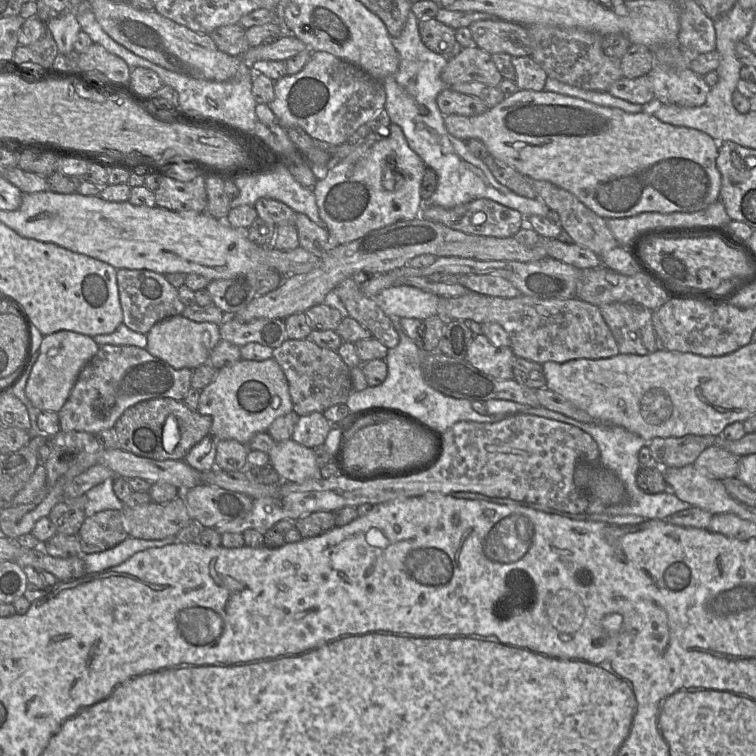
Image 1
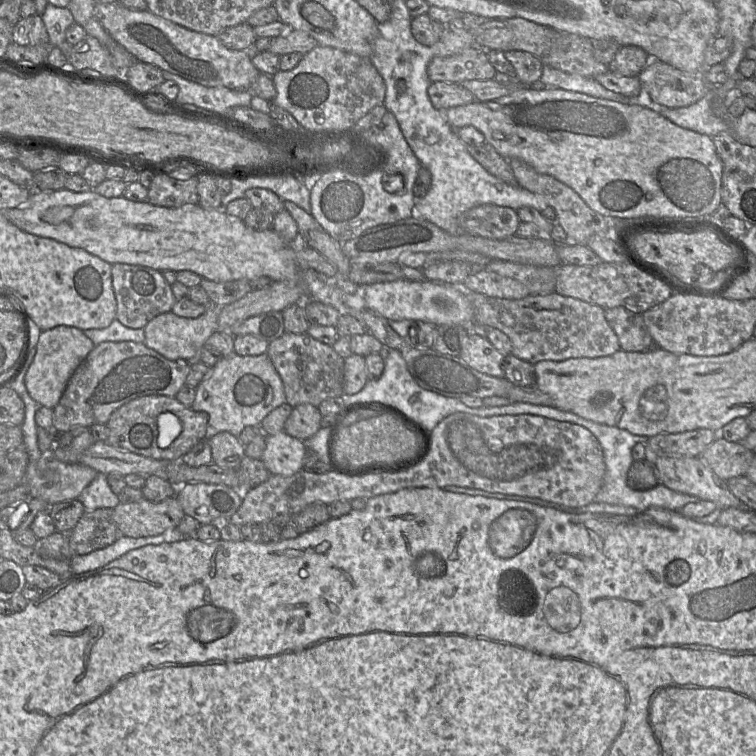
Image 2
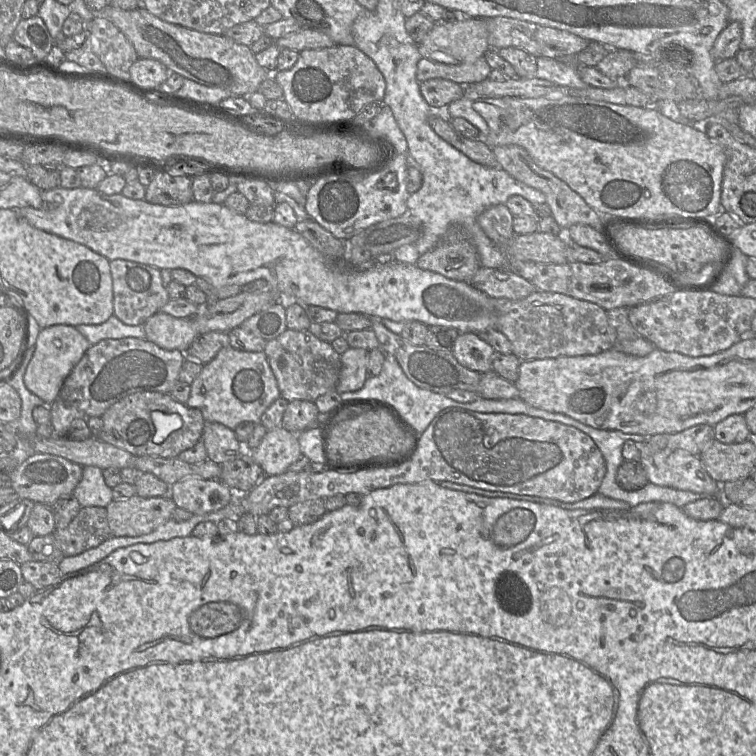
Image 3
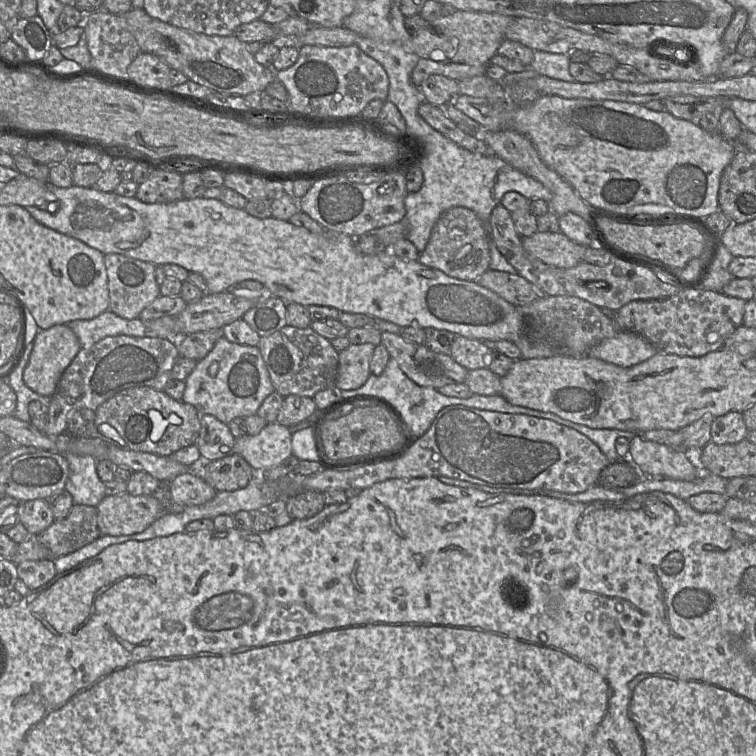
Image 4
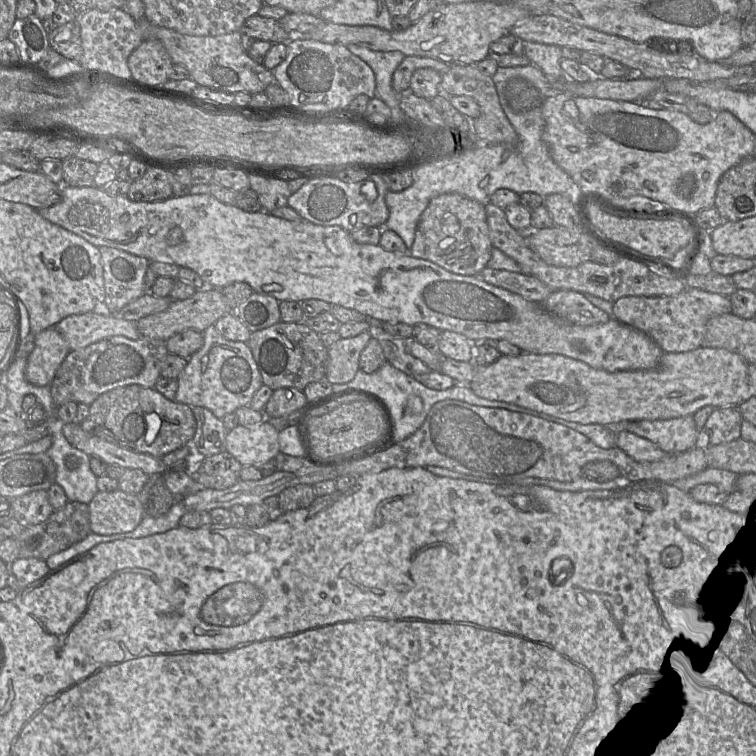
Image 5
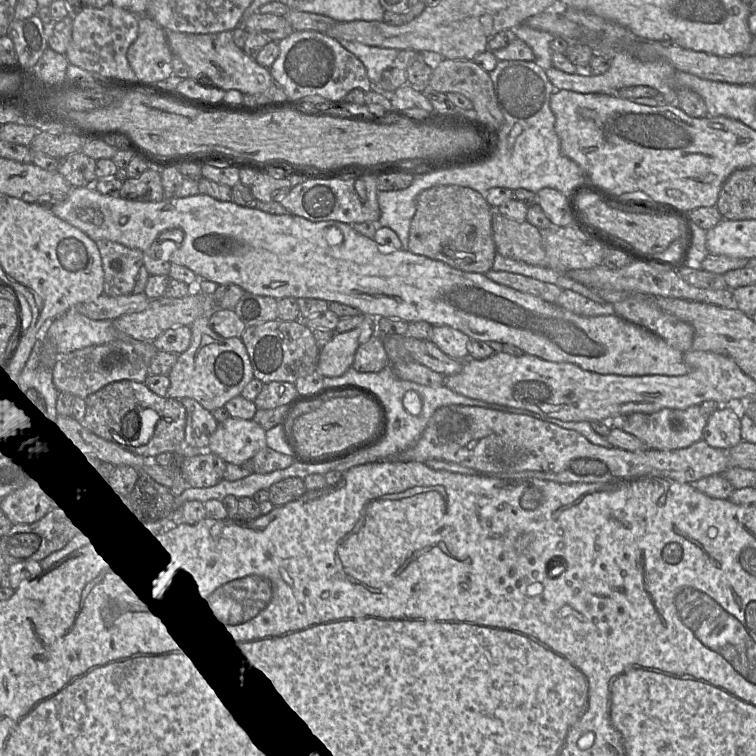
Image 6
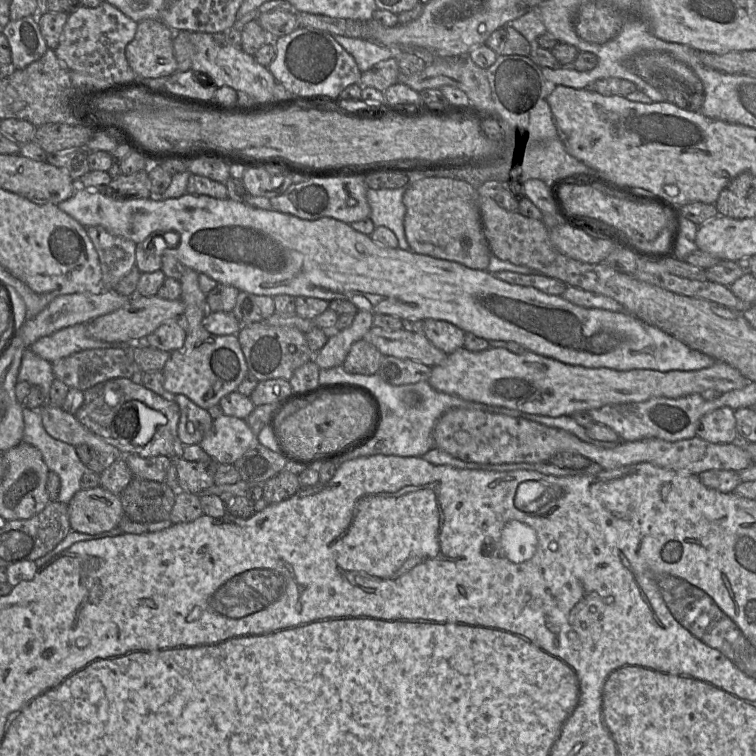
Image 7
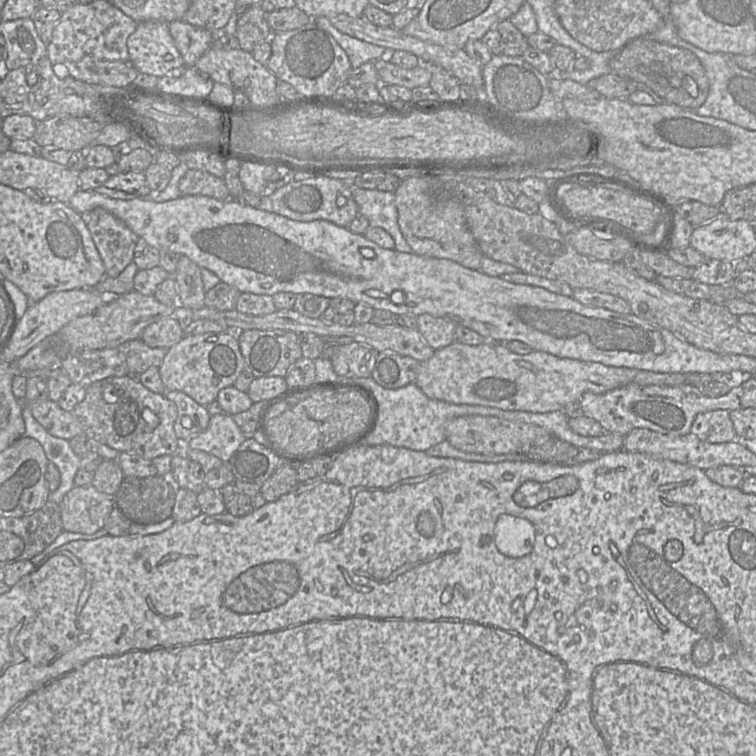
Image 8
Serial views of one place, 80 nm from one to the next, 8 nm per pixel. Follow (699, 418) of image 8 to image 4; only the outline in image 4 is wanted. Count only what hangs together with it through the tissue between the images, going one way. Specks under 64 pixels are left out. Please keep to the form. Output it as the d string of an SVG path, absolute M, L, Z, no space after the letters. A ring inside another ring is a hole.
M739 411L715 417L711 425L711 442L717 445L738 443L748 436L743 414Z

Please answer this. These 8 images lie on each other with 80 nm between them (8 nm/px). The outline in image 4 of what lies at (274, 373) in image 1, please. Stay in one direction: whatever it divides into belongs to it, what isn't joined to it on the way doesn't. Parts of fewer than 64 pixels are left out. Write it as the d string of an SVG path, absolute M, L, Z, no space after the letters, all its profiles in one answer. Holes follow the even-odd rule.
M221 337L185 379L182 401L193 405L200 414L213 415L228 424L234 418L257 414L265 398L274 391L258 347L237 344Z

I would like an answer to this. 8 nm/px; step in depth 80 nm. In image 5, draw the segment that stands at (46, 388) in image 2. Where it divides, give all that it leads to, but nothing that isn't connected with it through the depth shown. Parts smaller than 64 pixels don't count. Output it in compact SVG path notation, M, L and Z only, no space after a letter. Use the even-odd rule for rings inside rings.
M55 328L41 331L34 338L34 348L25 368L25 379L34 386L50 386L69 352L67 342Z

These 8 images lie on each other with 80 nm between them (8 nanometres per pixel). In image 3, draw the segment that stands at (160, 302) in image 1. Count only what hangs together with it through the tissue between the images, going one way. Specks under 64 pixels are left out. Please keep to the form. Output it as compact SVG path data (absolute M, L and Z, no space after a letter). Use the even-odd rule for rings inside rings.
M124 259L111 260L109 266L112 277L113 313L123 323L143 325L148 318L159 313L170 300L158 268Z

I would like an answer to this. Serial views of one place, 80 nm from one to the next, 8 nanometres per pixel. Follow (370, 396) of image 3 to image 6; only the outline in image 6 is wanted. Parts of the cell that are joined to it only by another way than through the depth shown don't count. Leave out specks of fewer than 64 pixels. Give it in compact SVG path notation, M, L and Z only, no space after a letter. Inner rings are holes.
M390 365L375 373L357 372L351 367L341 376L324 377L323 385L327 386L330 384L358 387L374 393L383 401L388 415L387 434L380 444L369 450L355 454L343 461L334 462L336 469L342 473L345 473L358 465L392 458L413 446L423 434L434 412L443 406L465 405L494 409L494 405L488 404L487 402L482 403L482 400L469 400L444 385L432 387L402 380L394 373Z

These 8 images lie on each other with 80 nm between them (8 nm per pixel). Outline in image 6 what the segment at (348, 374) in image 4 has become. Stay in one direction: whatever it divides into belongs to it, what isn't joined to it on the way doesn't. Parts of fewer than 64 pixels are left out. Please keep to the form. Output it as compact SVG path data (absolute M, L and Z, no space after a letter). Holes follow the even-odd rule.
M364 316L356 328L334 333L332 339L320 349L317 371L323 377L338 377L351 368L357 348L378 334L376 319Z

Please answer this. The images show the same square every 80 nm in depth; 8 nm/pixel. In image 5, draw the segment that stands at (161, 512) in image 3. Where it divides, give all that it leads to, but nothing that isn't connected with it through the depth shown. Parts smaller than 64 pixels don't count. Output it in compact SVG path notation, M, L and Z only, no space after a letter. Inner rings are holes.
M98 491L88 503L91 533L113 535L134 530L144 511L137 495L123 491Z

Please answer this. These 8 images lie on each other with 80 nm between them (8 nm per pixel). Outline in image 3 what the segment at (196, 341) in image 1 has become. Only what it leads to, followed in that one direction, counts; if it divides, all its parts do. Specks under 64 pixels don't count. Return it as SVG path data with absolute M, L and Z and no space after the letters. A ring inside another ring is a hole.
M159 312L143 324L146 339L165 350L187 351L200 335L194 319L176 318Z

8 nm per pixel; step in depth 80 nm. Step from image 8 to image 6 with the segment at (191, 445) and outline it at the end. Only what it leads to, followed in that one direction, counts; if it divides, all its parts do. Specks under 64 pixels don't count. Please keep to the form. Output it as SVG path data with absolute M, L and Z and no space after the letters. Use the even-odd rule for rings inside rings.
M230 416L218 423L206 451L214 453L226 463L243 465L265 447L268 447L266 430L254 420Z

